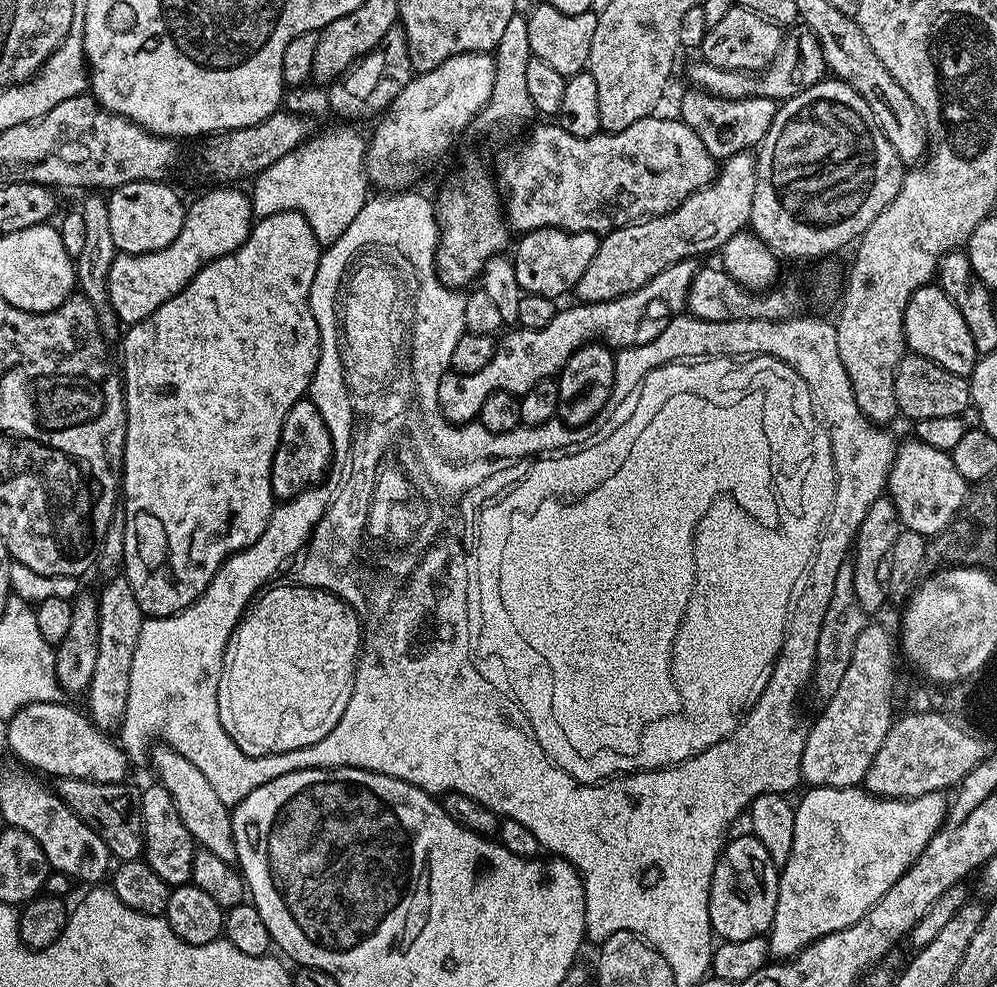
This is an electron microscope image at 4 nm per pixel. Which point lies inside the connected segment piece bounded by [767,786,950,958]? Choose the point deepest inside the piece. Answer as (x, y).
(850, 846)

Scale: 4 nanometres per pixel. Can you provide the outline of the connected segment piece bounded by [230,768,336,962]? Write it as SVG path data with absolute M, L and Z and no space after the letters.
M307 768L282 774L274 778L274 782L266 782L266 786L258 786L258 790L250 790L250 794L246 794L246 798L241 802L246 810L237 804L230 812L235 825L238 866L250 889L251 903L259 907L262 918L268 921L268 929L275 943L281 944L282 951L292 952L293 958L300 960L296 962L308 961L314 955L314 945L302 930L302 926L294 922L294 914L290 914L282 894L276 888L276 880L272 877L272 864L268 861L268 845L277 827L278 817L291 804L292 799L302 790L314 786L314 782L328 780L328 776L336 776L336 768Z

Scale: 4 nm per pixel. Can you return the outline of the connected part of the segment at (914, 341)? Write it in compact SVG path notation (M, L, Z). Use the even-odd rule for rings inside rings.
M935 283L919 288L910 298L904 315L904 338L907 347L920 356L938 362L946 370L965 378L976 369L978 353L974 338L952 299Z

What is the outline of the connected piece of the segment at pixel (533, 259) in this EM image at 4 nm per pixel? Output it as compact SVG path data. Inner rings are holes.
M539 228L519 237L514 263L517 281L525 293L559 298L563 292L571 293L596 253L597 233L567 232L564 228Z

